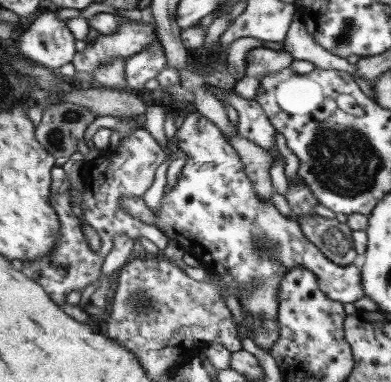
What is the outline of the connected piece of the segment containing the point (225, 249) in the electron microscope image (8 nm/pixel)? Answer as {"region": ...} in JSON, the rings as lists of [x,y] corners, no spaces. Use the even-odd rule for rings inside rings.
{"region":[[[195,110],[188,115],[188,119],[184,121],[184,125],[175,132],[177,146],[182,153],[188,155],[188,161],[182,169],[182,173],[178,176],[176,186],[169,193],[163,195],[160,201],[161,208],[158,214],[146,207],[144,197],[132,197],[123,199],[124,208],[128,209],[134,216],[139,216],[144,223],[156,225],[170,239],[177,242],[179,246],[191,253],[200,266],[205,270],[211,270],[226,285],[236,283],[242,285],[244,292],[238,296],[240,303],[240,311],[242,315],[246,313],[252,321],[252,327],[248,329],[247,337],[256,344],[261,350],[266,349],[266,353],[270,347],[274,345],[278,338],[278,322],[276,322],[276,289],[280,279],[284,277],[284,273],[294,267],[304,267],[314,274],[318,289],[332,301],[338,303],[353,303],[356,299],[363,296],[362,285],[360,285],[359,264],[352,263],[346,266],[339,266],[326,259],[314,244],[310,243],[298,222],[292,218],[281,215],[272,203],[267,203],[257,197],[254,184],[250,177],[246,174],[245,166],[240,160],[239,153],[235,151],[226,137],[220,132],[220,129],[206,119],[202,114]],[[258,281],[256,286],[252,288],[251,282]]]}

